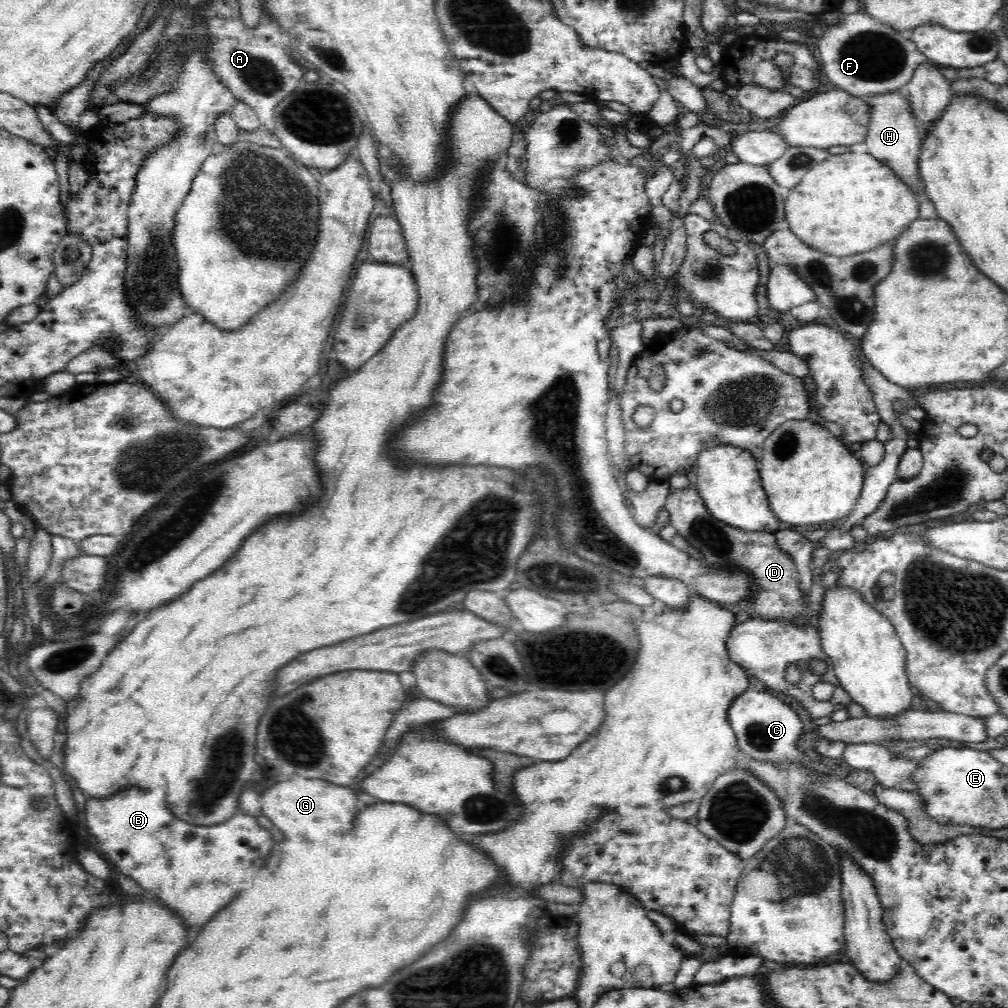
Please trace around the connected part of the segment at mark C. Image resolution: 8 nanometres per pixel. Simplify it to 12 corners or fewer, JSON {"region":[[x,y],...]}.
{"region":[[753,688],[728,718],[740,750],[772,764],[825,765],[798,750],[802,720]]}

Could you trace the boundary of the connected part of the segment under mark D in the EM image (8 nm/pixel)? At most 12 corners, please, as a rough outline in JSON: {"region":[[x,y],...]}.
{"region":[[671,490],[671,525],[708,565],[746,571],[749,618],[792,621],[807,604],[795,560],[766,531],[712,516]]}

